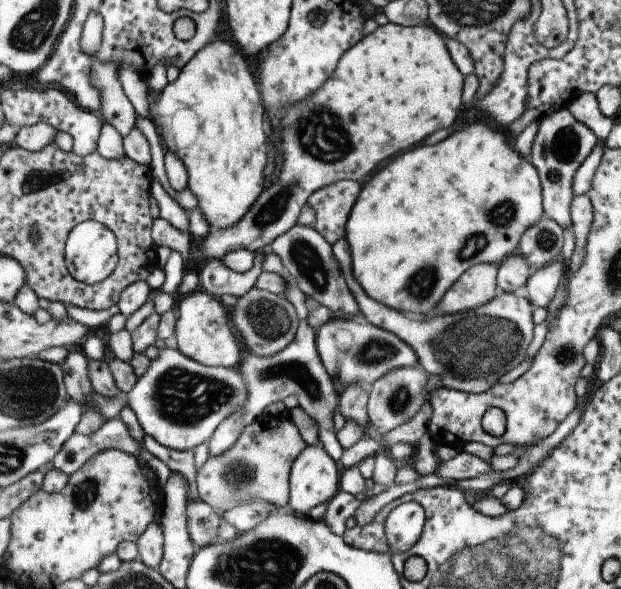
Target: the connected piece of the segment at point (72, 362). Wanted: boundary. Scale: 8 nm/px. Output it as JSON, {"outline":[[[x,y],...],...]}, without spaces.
{"outline":[[[76,351],[66,359],[66,363],[62,367],[66,371],[66,387],[70,393],[68,397],[72,401],[82,403],[82,407],[84,407],[84,415],[82,415],[82,423],[78,425],[78,433],[94,435],[110,419],[104,419],[102,411],[94,409],[92,395],[96,393],[96,387],[92,385],[92,377],[90,377],[90,357],[86,353]]]}

